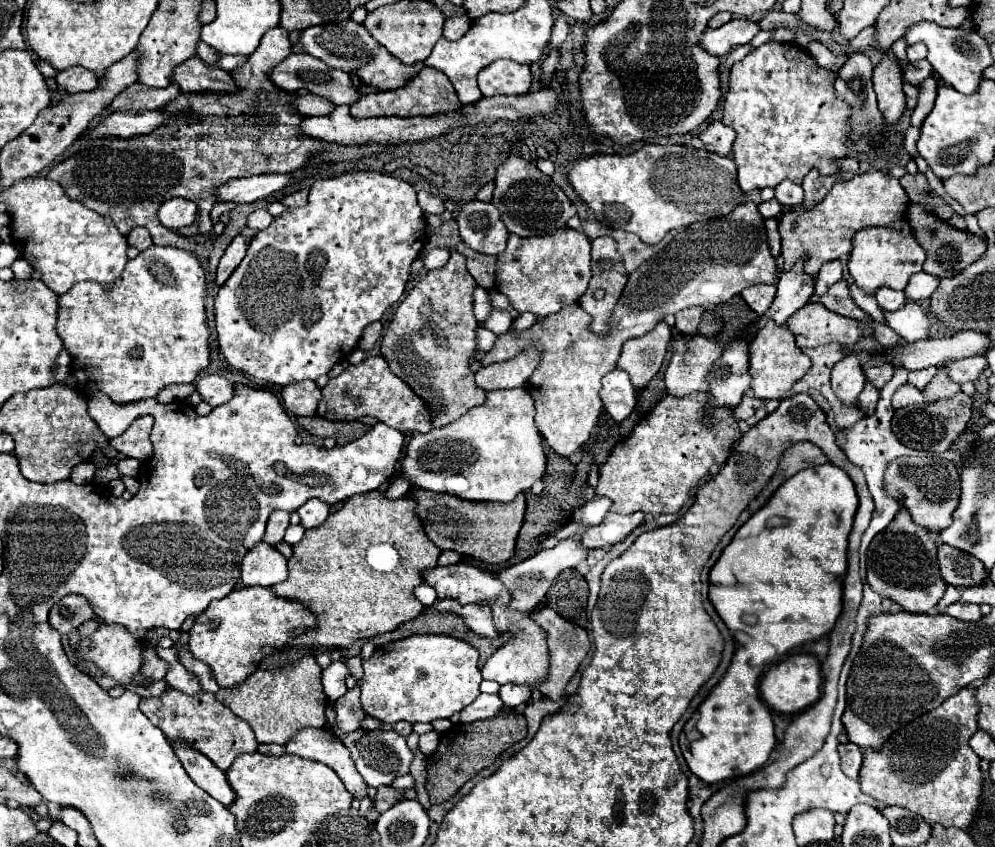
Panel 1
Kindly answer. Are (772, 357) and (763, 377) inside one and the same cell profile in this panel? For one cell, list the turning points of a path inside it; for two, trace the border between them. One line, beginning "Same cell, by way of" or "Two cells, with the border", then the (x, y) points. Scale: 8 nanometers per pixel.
Same cell, by way of (769, 367)

